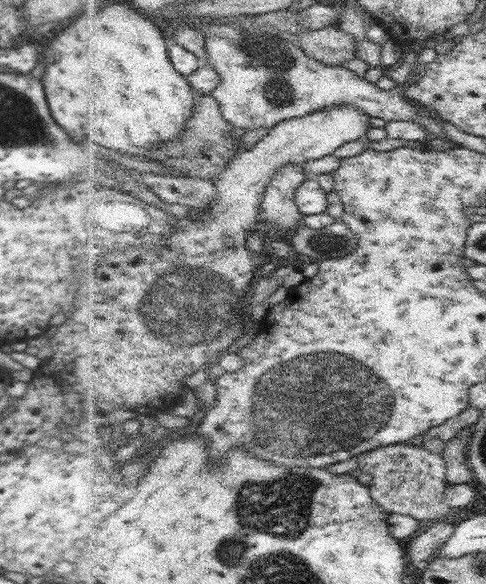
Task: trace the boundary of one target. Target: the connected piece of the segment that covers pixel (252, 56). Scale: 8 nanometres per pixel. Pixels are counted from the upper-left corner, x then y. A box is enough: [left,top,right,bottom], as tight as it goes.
[206,24,444,136]

